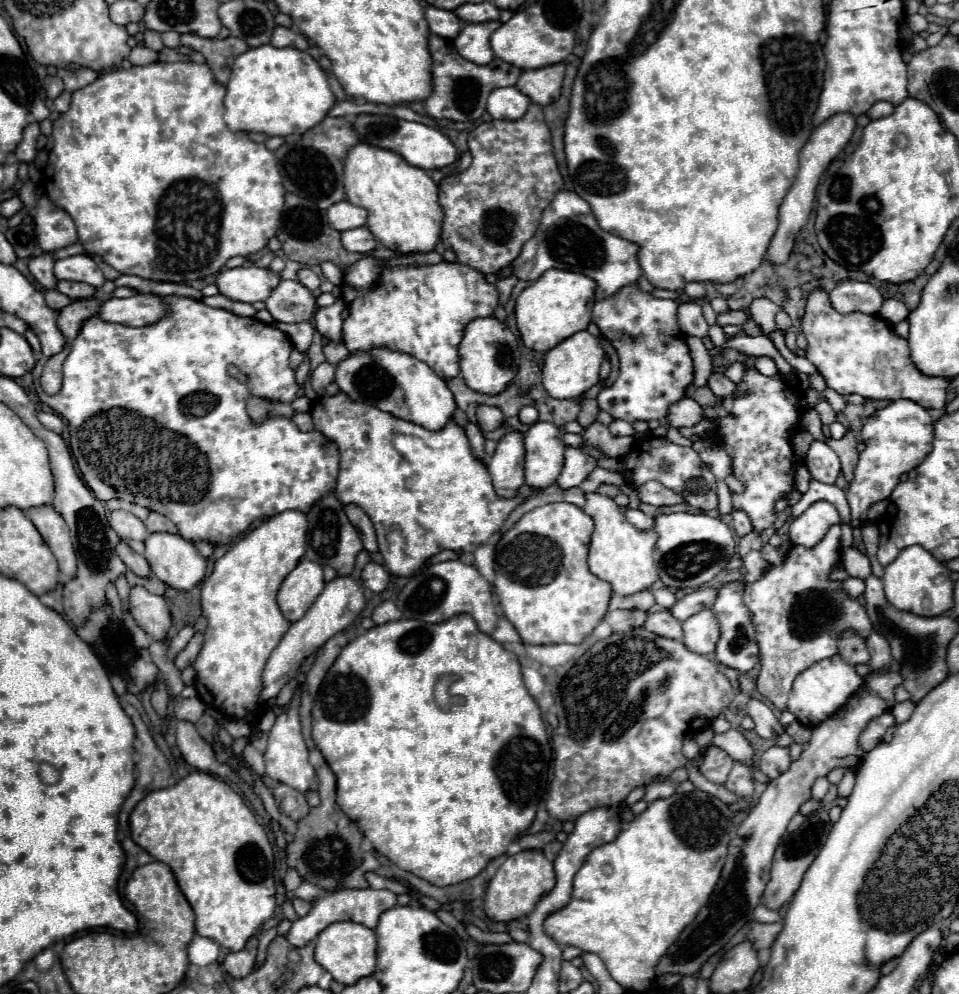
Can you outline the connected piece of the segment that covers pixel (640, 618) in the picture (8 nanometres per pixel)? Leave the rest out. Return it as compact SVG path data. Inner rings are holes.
M612 610L606 614L606 622L612 626L612 632L630 632L632 628L640 628L646 620L646 612L640 610Z

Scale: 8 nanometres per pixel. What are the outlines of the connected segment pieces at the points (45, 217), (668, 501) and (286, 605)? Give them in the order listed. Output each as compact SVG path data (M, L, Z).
M48 196L38 198L34 222L36 222L36 238L44 252L60 250L78 242L78 232L72 218L64 210L54 208Z
M646 482L640 490L638 490L638 496L642 502L648 502L648 504L654 504L654 506L674 506L674 504L680 504L684 502L684 498L668 488L664 488L660 482Z
M302 558L300 564L286 576L278 590L280 612L288 622L300 620L322 590L324 590L322 566Z

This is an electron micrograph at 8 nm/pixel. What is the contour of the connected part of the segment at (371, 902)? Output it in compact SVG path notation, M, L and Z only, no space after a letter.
M364 888L364 890L338 890L338 892L332 892L320 900L316 900L312 904L312 910L294 920L292 926L290 926L290 932L286 934L286 940L292 944L292 946L304 946L308 944L310 940L314 940L324 928L328 928L330 924L334 922L344 922L344 920L352 920L352 922L364 922L366 928L376 928L378 924L378 918L382 912L390 910L396 906L396 894L390 892L390 890L374 890L374 888Z

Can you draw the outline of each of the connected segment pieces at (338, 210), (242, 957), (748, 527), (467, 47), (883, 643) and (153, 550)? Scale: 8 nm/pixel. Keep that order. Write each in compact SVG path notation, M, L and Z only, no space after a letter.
M342 200L340 204L332 204L332 208L328 208L328 222L332 224L332 228L340 232L366 226L366 220L368 220L368 212L346 200Z
M252 936L246 944L244 950L240 952L230 952L222 964L222 968L232 976L232 978L244 978L254 970L256 962L256 952L258 952L258 938Z
M734 510L732 512L732 528L738 536L746 536L748 532L752 532L752 524L750 524L748 514L740 512L740 510Z
M500 22L464 24L452 44L466 60L472 60L474 64L488 64L494 58L490 48L490 36L498 26Z
M872 632L866 638L868 644L868 652L870 652L870 668L872 670L886 670L892 664L892 656L890 656L890 648L888 648L888 640L884 640L884 636L880 636L878 632Z
M150 534L144 558L154 576L176 590L192 590L206 574L206 560L176 534Z

